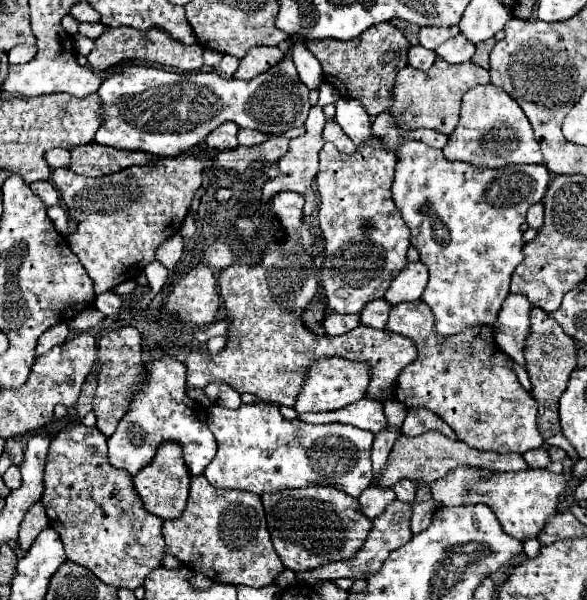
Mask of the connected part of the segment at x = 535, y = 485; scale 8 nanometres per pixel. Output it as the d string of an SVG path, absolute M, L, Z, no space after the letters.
M455 467L453 471L449 471L449 475L445 475L439 481L431 483L431 493L437 505L477 505L483 503L487 507L491 507L491 511L497 515L503 531L519 541L525 539L535 539L541 529L547 523L547 517L557 513L557 503L559 503L559 495L565 487L565 475L563 473L551 473L547 469L521 469L517 473L493 473L491 477L483 477L479 469L473 467Z

